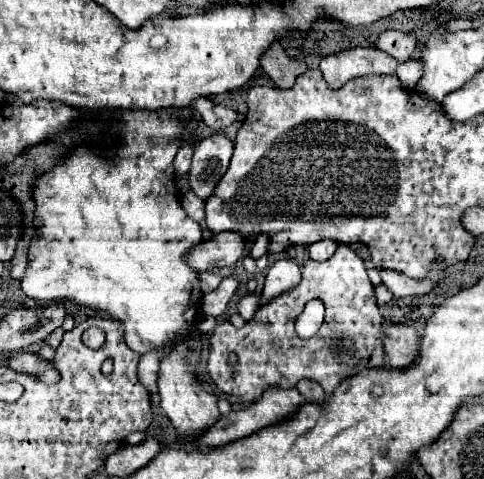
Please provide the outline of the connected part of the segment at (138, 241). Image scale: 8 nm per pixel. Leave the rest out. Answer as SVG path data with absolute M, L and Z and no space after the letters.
M174 108L170 110L102 110L96 112L96 116L102 116L102 120L106 120L106 116L118 116L118 128L122 128L122 148L118 148L118 156L114 158L104 158L104 156L94 156L94 152L72 152L70 156L66 156L66 160L62 160L62 164L58 164L58 168L46 172L46 176L38 176L38 184L34 184L34 228L36 234L28 246L28 266L26 272L20 280L20 288L26 296L36 298L36 300L46 300L46 302L54 302L54 300L72 300L76 304L94 308L104 312L110 318L116 318L124 324L124 338L126 344L130 344L132 350L146 354L150 350L162 348L168 340L172 340L178 330L186 324L196 324L196 314L200 312L200 300L202 300L202 292L198 288L198 278L196 272L192 268L186 266L184 258L188 254L190 248L194 248L196 244L202 242L202 230L198 226L198 222L194 222L182 208L180 204L180 194L174 182L174 156L182 146L182 132L186 132L186 128L182 128L182 124L178 124L178 120L174 120Z

